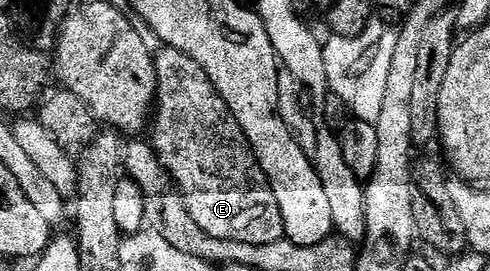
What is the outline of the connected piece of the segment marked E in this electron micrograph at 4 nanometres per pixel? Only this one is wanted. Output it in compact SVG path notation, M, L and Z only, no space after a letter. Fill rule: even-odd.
M164 48L155 55L156 60L156 80L158 89L156 92L156 104L154 110L154 121L150 126L150 145L155 150L156 155L160 157L160 162L164 165L165 170L168 171L173 183L177 186L181 197L184 200L184 206L190 212L190 216L197 221L198 226L202 228L207 235L214 236L215 239L236 240L239 243L246 244L268 244L274 243L278 239L284 237L284 221L281 218L278 202L273 194L272 186L268 182L267 176L263 168L257 162L255 154L251 150L248 143L248 138L242 132L242 128L236 122L236 117L233 116L231 110L228 108L228 103L225 102L224 97L216 91L216 86L210 80L210 76L205 72L201 66L194 61L188 54L183 54L180 50L173 50L171 48Z

